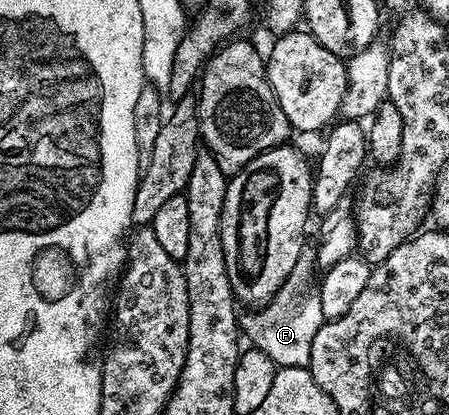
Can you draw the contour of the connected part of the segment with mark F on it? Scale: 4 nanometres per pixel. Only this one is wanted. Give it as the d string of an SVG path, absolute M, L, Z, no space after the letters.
M307 237L291 274L281 284L272 300L254 311L248 310L246 314L244 312L239 317L239 329L243 337L247 337L253 347L268 354L275 367L307 368L311 362L313 339L325 323L323 307L320 305L320 244L321 241L317 237Z

